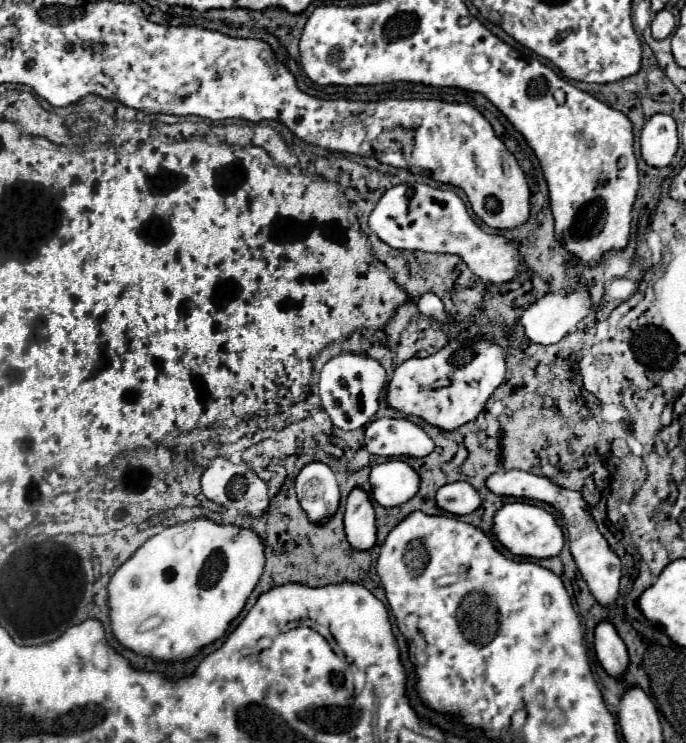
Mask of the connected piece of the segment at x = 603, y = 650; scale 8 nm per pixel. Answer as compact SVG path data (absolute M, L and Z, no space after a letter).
M601 622L595 630L595 652L603 670L611 678L623 678L625 664L629 664L629 654L625 652L623 640L609 622Z

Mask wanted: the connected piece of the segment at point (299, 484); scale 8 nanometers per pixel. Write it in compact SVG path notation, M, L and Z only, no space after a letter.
M313 462L307 464L297 480L295 480L295 490L301 508L313 520L313 524L325 524L333 512L337 512L339 506L339 486L337 486L337 476L335 472L323 464L323 462Z

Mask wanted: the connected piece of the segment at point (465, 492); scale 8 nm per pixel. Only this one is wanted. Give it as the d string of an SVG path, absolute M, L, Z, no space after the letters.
M453 482L453 484L445 484L437 490L437 508L453 514L453 516L463 516L463 514L471 514L481 506L481 498L475 492L475 488L467 482Z

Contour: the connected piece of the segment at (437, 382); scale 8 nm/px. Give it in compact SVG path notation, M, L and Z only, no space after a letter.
M485 336L477 340L451 342L427 358L411 358L395 368L393 378L387 384L385 402L389 408L415 416L441 430L455 430L471 420L485 408L485 402L493 390L503 382L505 356L503 350Z

